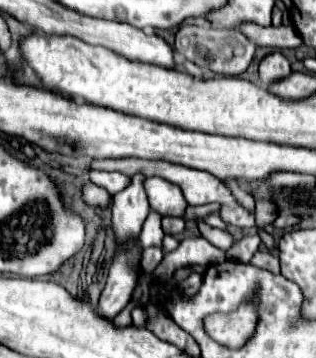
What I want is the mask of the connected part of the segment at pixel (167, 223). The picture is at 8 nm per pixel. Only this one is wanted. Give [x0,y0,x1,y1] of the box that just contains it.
[161,217,185,235]

